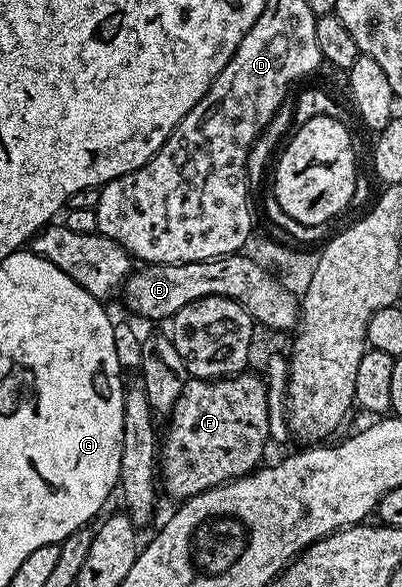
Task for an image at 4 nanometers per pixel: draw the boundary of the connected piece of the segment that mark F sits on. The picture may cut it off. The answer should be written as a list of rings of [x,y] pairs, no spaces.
[[[250,373],[232,374],[228,378],[190,378],[184,390],[180,392],[174,409],[168,415],[170,423],[166,426],[166,439],[163,437],[160,442],[160,478],[163,483],[166,481],[166,490],[172,497],[178,498],[177,500],[185,500],[205,490],[211,490],[213,486],[224,486],[228,482],[233,482],[236,478],[243,478],[245,474],[250,473],[263,461],[261,458],[262,453],[266,450],[266,442],[269,443],[271,441],[268,396],[266,395],[266,383],[263,375],[261,373]]]

